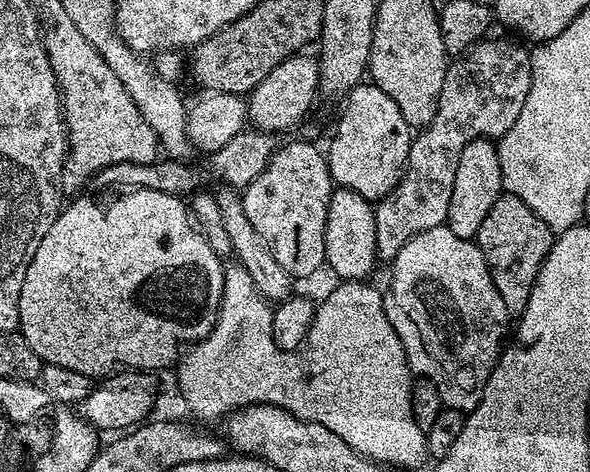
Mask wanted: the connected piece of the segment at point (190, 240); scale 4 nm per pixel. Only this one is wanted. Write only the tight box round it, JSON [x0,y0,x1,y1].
[18,188,224,378]

